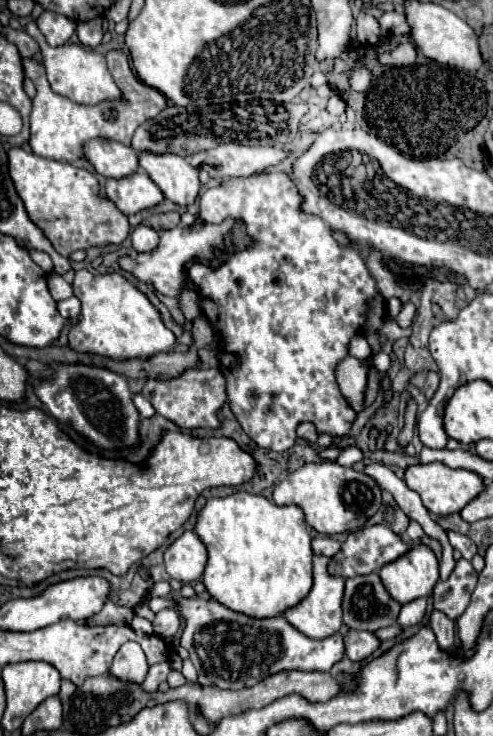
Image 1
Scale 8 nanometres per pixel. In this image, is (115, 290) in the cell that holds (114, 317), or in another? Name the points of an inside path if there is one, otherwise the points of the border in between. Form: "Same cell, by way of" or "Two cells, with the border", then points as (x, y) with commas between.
Same cell, by way of (116, 304)

